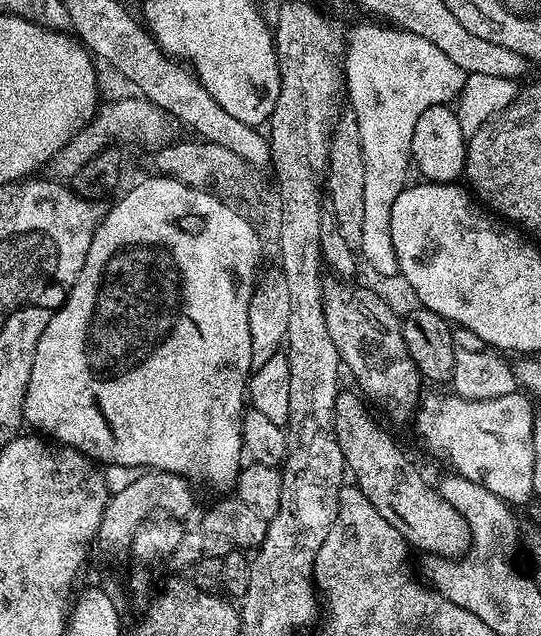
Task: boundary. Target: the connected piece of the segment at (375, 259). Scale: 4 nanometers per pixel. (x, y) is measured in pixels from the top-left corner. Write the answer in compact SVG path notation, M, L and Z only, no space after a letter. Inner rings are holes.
M380 23L381 25L359 25L357 26L353 31L352 29L348 32L347 35L347 44L346 44L346 54L343 61L343 69L347 78L347 91L349 94L349 91L351 93L351 103L353 107L351 107L351 113L356 117L356 123L359 125L359 135L360 135L360 141L362 142L363 146L363 163L364 163L364 197L363 197L363 237L361 238L361 245L359 248L360 254L363 256L365 254L365 259L367 262L369 262L369 267L371 270L374 271L377 275L394 275L396 276L398 274L397 269L397 258L395 257L395 245L391 245L391 205L395 205L395 197L399 197L399 193L401 192L401 188L406 186L408 184L409 179L407 179L407 171L408 169L411 169L411 143L413 139L413 132L415 130L415 123L417 123L417 120L419 119L419 116L425 111L426 109L429 109L431 106L437 106L437 105L444 105L444 104L450 104L453 102L452 100L461 92L461 109L459 108L459 116L460 121L462 125L462 133L465 136L474 135L475 132L477 132L478 129L486 122L488 119L493 118L494 115L497 114L498 111L501 110L502 107L510 107L513 103L513 100L517 98L519 94L519 87L514 80L511 79L504 79L503 77L487 77L484 73L475 73L474 75L468 76L466 72L463 69L459 68L459 65L456 65L455 61L452 61L451 57L448 57L447 54L442 53L439 48L436 47L436 45L432 44L431 41L427 41L425 37L419 37L418 34L413 34L410 31L404 31L401 28L397 28L393 25L386 25L383 23Z

